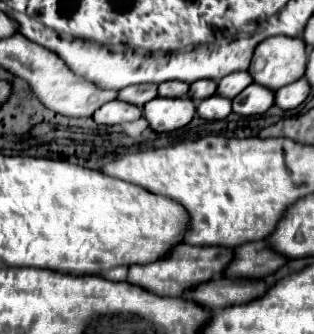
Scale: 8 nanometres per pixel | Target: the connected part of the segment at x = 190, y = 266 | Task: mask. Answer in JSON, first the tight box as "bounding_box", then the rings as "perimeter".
{"bounding_box":[126,244,232,296],"perimeter":[[[176,244],[166,256],[158,258],[150,264],[132,264],[128,266],[128,278],[126,282],[146,288],[148,292],[154,292],[158,296],[182,296],[186,288],[192,288],[200,282],[210,280],[214,274],[222,274],[226,264],[232,260],[230,248],[220,246],[190,246],[190,244]]]}

